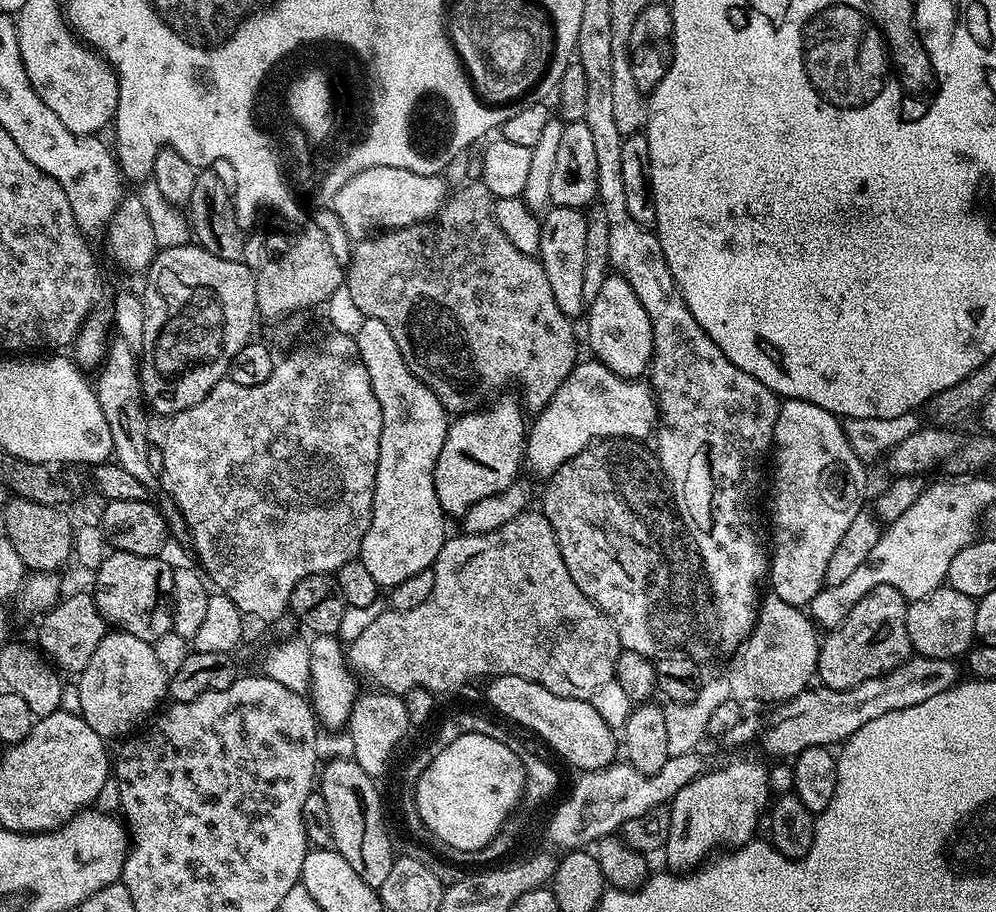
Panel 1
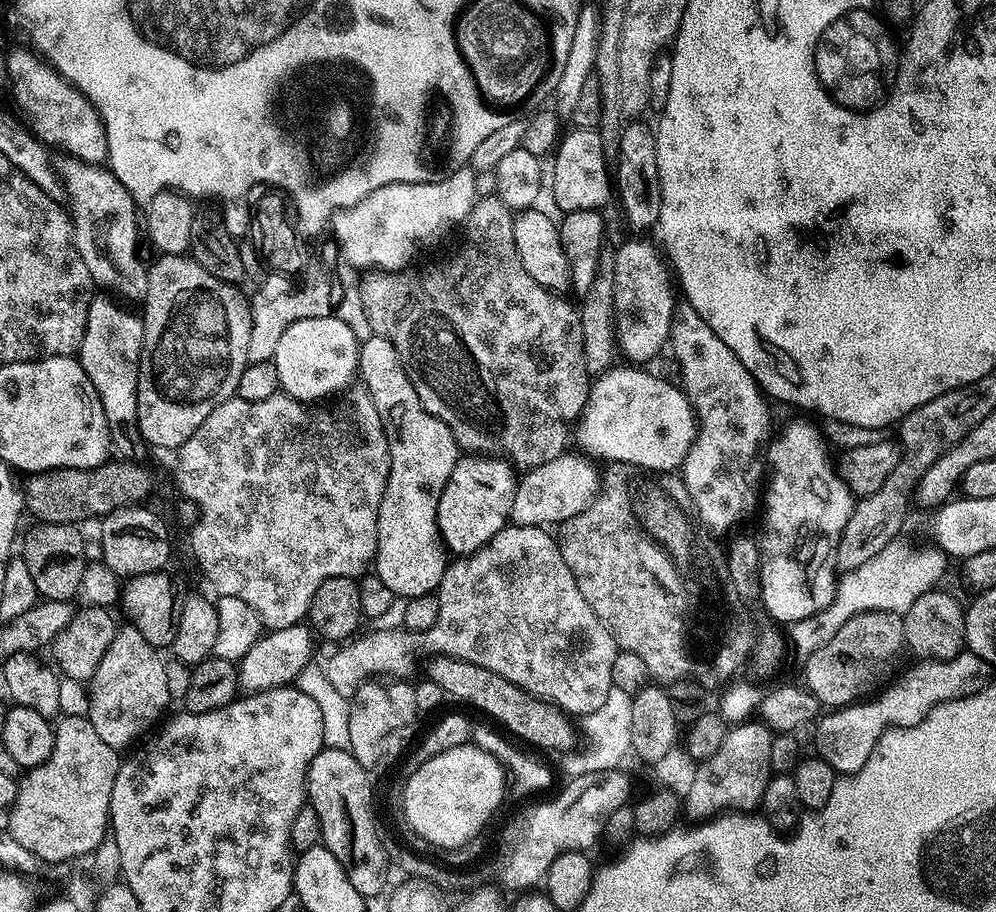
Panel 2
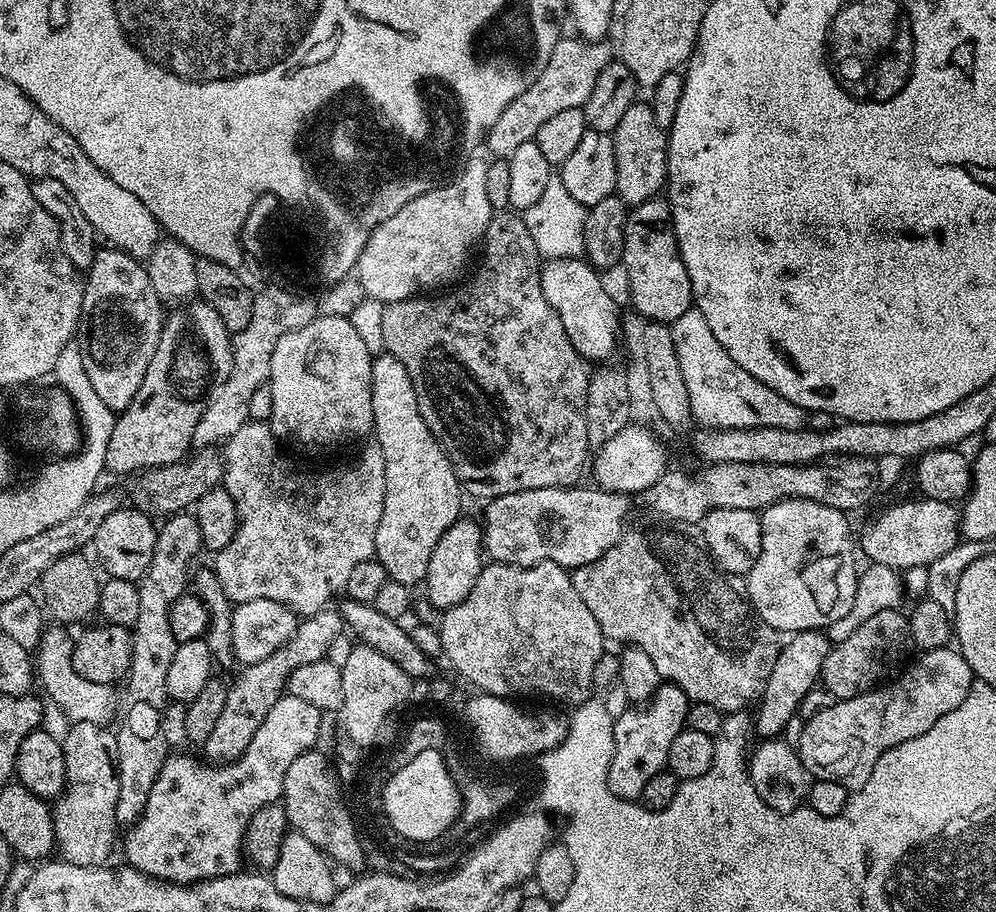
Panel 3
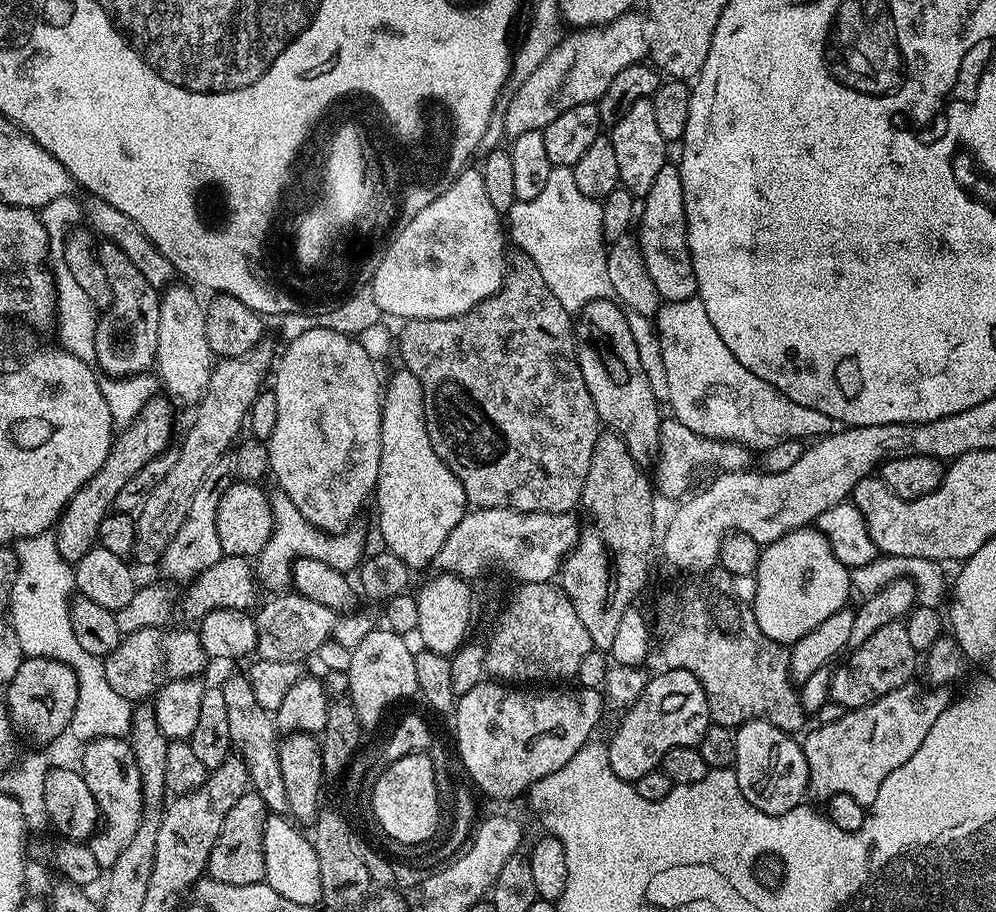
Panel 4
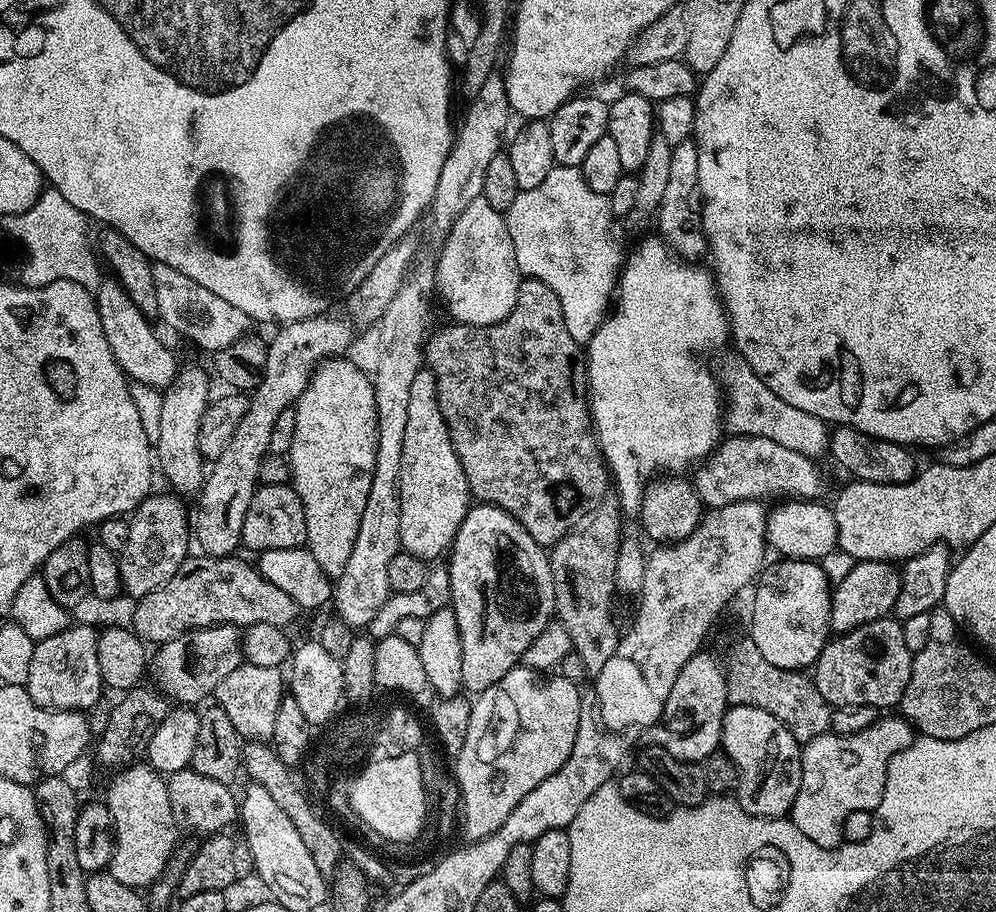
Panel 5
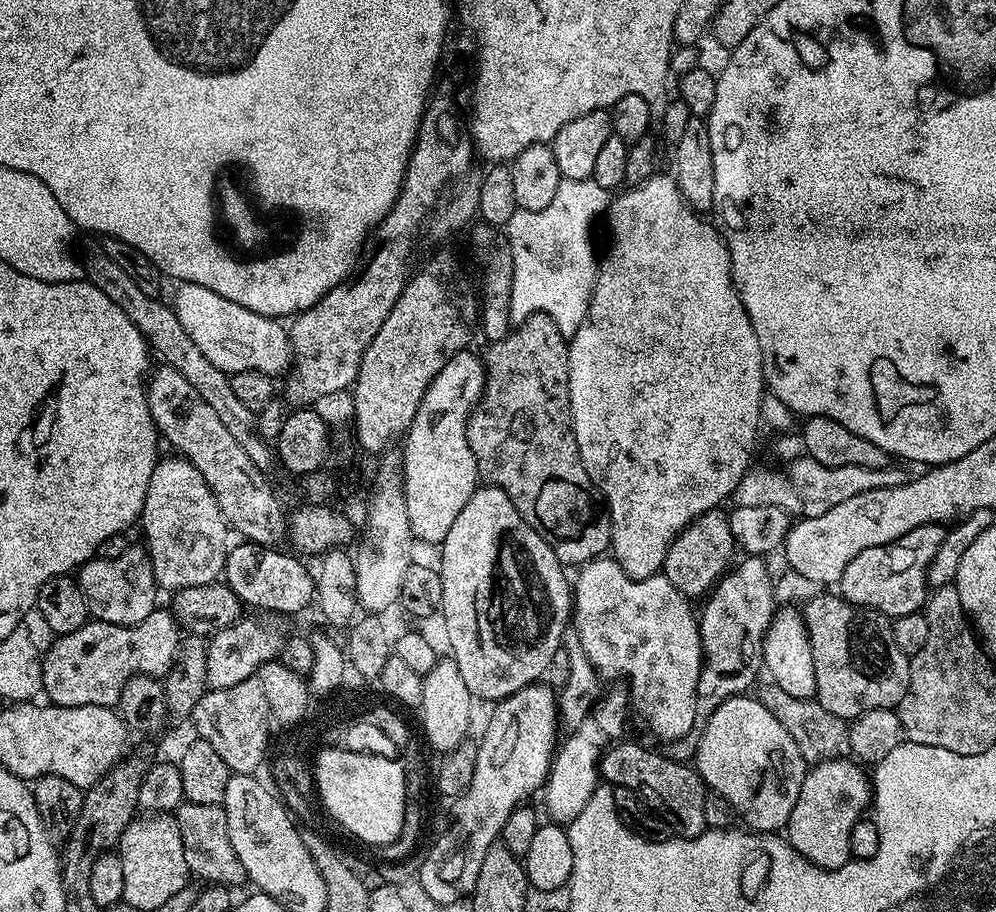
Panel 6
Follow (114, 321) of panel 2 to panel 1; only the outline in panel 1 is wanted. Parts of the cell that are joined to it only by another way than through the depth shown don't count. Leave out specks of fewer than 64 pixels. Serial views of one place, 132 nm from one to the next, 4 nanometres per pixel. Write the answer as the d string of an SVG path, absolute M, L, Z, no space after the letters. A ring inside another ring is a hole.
M113 339L98 369L98 375L100 377L95 377L94 387L102 414L106 414L106 426L110 426L115 463L120 464L123 470L149 490L155 489L158 472L152 469L152 444L148 441L149 413L146 411L144 389L140 387L137 353L124 340Z

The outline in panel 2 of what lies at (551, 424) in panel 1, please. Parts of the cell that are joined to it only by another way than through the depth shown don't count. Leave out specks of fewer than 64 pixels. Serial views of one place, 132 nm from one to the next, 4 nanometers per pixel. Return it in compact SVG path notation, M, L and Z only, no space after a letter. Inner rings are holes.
M614 366L591 381L584 414L578 421L576 436L584 443L583 451L591 457L601 456L604 462L628 463L650 472L675 473L684 463L688 451L696 441L698 419L696 409L688 401L683 387L671 384L643 367Z

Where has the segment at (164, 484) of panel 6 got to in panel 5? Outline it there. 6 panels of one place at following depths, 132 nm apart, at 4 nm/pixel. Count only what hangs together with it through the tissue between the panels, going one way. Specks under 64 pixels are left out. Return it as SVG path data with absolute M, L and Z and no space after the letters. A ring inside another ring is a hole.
M181 367L176 373L176 380L163 393L161 417L159 419L159 441L154 448L154 460L158 472L164 475L173 493L188 498L188 495L199 493L204 486L206 461L200 456L198 446L199 427L210 403L208 396L208 376L200 368Z

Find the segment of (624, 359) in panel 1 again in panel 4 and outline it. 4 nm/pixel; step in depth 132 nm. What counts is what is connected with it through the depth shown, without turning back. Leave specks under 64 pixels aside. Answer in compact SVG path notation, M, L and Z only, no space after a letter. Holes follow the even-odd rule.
M666 162L654 177L654 186L642 197L642 207L638 212L638 239L646 268L657 286L661 301L686 300L696 296L696 275L692 269L692 255L688 253L688 231L686 230L686 210L682 198L682 178L675 163Z

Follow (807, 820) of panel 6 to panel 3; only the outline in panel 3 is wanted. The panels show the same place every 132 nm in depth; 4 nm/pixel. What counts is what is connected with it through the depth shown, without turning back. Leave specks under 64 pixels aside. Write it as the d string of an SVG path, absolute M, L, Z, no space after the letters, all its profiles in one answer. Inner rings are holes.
M955 647L929 648L920 657L916 664L912 664L900 680L893 682L889 688L877 686L870 692L864 692L861 696L855 696L849 700L837 700L834 706L814 713L804 721L802 738L798 745L800 760L804 764L804 770L809 777L820 780L829 780L830 783L840 783L847 790L859 790L866 786L878 758L888 748L896 748L902 742L910 738L918 738L925 727L933 724L938 718L942 718L950 710L957 708L966 698L966 694L972 688L974 677L970 666L960 655Z

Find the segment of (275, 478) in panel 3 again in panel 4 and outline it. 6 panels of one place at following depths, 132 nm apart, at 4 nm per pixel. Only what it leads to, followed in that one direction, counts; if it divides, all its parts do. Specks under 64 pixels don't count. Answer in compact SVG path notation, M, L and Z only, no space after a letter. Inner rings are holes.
M276 494L276 497L273 495L270 505L272 507L272 533L258 557L260 576L262 574L268 580L287 581L292 575L292 563L299 560L301 556L318 558L318 562L326 562L338 569L339 572L348 574L351 573L351 568L353 571L359 565L365 555L366 549L364 549L362 533L344 530L339 534L332 535L323 532L307 520L298 510L298 506L294 506L294 502L290 502L290 498L283 494Z

